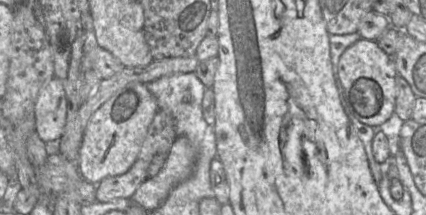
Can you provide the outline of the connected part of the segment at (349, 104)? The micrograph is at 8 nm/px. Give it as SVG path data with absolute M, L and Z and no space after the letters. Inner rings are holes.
M360 38L340 56L335 67L345 111L347 110L361 123L377 127L385 123L395 110L397 70L392 57L387 55L373 40Z

